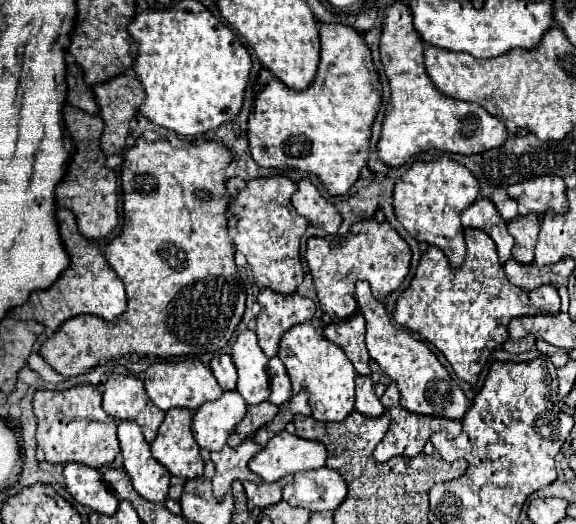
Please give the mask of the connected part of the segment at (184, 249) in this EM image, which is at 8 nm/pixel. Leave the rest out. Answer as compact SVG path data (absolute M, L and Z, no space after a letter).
M137 139L135 147L127 149L125 151L125 163L123 163L123 169L121 169L121 183L123 183L123 211L125 211L125 229L121 231L119 237L115 237L109 245L107 245L107 251L105 251L105 257L109 261L109 265L113 267L113 271L117 273L117 277L125 283L125 289L127 289L127 295L129 295L129 305L127 305L127 311L123 315L119 315L115 321L107 323L99 317L93 317L93 315L77 315L69 321L65 321L61 325L61 329L51 337L47 339L43 345L41 345L41 357L57 371L61 373L63 377L77 377L77 375L83 375L87 371L91 371L93 367L99 365L99 359L111 359L111 357L121 357L121 355L127 355L127 353L137 353L139 357L147 357L147 355L155 355L155 357L161 357L161 359L169 359L169 357L183 357L183 355L201 355L201 353L213 353L213 351L219 351L223 349L231 335L235 333L235 329L239 327L241 323L241 317L245 313L245 289L243 289L243 283L237 275L237 265L235 265L235 249L233 249L233 241L229 239L227 235L227 205L229 205L229 191L225 187L227 183L227 175L225 175L225 169L227 165L233 161L233 155L231 151L221 143L221 141L207 141L203 145L191 145L187 149L179 149L179 147L173 147L171 143L167 141L155 141L155 143L149 143L145 139Z

